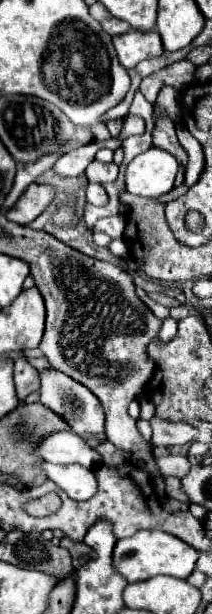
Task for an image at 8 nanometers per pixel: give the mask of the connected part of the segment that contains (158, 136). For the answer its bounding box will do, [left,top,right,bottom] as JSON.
[153,115,187,165]

